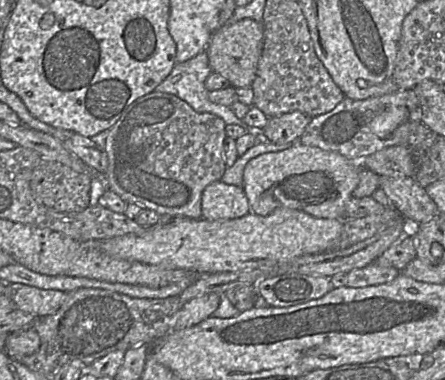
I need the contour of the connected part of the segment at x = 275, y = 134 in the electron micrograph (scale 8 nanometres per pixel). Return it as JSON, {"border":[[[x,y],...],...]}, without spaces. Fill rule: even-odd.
{"border":[[[292,111],[268,118],[260,133],[260,139],[274,144],[294,143],[303,134],[310,117],[300,111]]]}

